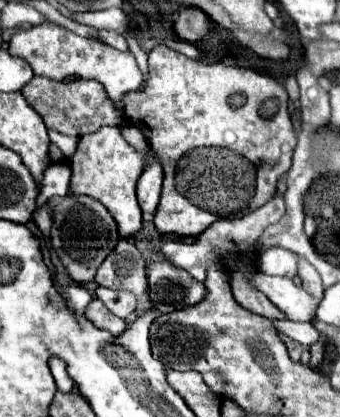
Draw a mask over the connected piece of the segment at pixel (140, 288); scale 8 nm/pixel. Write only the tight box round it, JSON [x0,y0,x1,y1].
[96,239,152,324]

